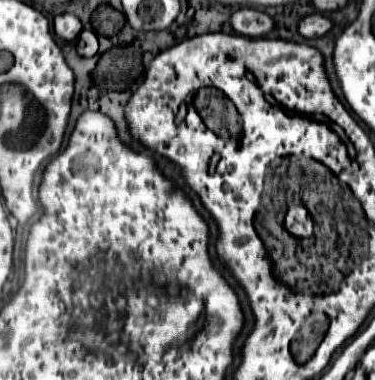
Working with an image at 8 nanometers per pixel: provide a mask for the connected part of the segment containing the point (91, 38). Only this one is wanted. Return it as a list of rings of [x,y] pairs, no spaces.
[[[83,30],[75,42],[79,56],[95,56],[99,50],[98,35],[93,30]]]

